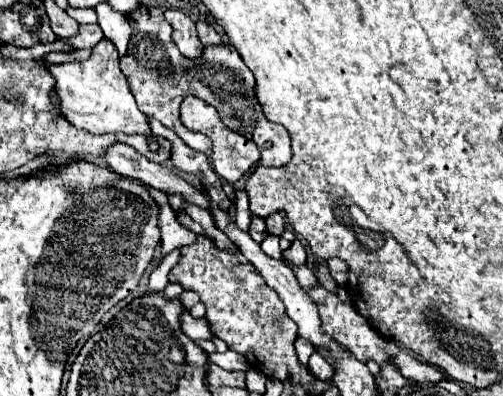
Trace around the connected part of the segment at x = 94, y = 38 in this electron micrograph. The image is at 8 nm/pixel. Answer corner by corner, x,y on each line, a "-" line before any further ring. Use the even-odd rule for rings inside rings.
79,25
79,33
75,35
75,39
63,39
63,41
75,49
87,49
93,48
104,38
99,25

